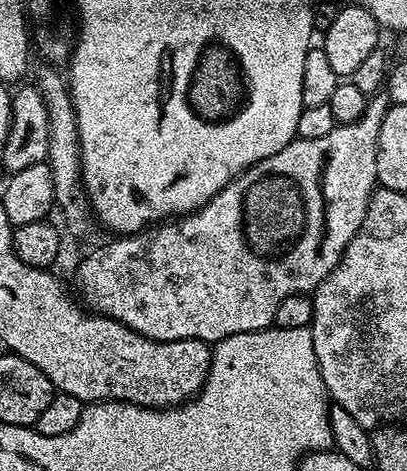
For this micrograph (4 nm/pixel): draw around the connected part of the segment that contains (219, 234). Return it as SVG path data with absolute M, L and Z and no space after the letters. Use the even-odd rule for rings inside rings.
M385 93L370 96L365 113L357 122L341 123L335 126L325 137L317 137L317 141L300 139L291 140L285 149L281 149L273 157L265 157L265 161L254 163L249 170L235 178L225 189L221 189L204 207L199 207L189 215L181 215L170 221L160 221L152 226L136 231L133 235L120 235L112 238L108 247L99 247L91 251L79 263L75 271L75 283L83 294L82 302L96 315L110 315L121 325L133 329L150 339L157 341L181 341L182 339L199 339L208 345L221 342L225 337L233 337L237 333L253 333L264 331L275 322L277 305L285 301L285 297L307 295L333 273L335 266L341 261L343 250L353 241L353 237L361 229L361 221L365 221L367 206L371 195L377 189L377 137L380 136L381 123L390 107L390 99Z

